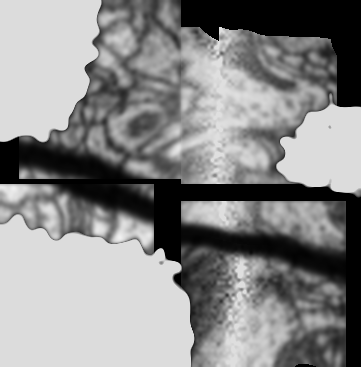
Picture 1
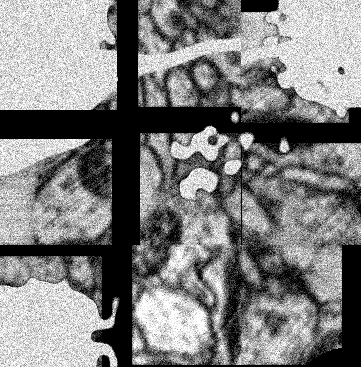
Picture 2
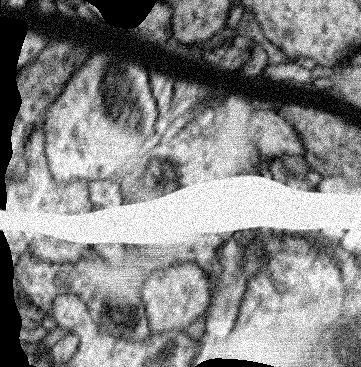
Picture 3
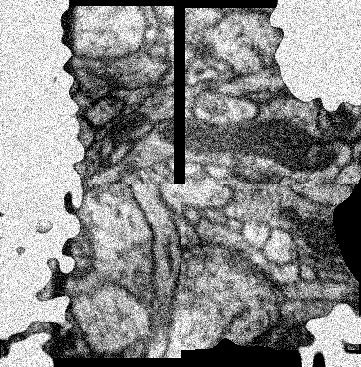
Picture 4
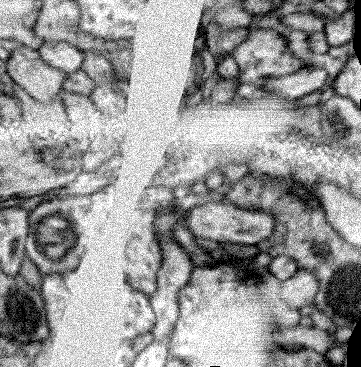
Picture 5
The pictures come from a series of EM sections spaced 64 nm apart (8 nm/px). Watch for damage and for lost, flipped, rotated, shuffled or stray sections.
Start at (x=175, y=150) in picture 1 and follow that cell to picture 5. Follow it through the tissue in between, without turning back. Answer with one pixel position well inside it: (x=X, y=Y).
(x=111, y=98)

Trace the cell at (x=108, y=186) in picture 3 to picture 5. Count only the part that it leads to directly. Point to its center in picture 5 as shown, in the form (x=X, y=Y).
(x=12, y=222)

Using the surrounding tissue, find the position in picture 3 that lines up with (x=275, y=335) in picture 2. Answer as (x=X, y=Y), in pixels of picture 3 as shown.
(x=297, y=302)

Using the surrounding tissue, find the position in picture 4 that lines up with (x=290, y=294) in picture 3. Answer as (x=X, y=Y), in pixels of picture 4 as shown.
(x=216, y=300)

